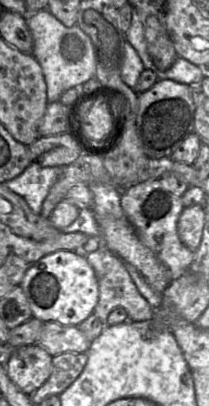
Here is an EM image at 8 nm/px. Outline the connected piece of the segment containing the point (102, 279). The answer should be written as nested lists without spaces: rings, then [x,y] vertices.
[[[101,246],[98,250],[88,253],[86,258],[94,269],[99,286],[99,300],[93,314],[106,322],[109,314],[115,308],[122,307],[127,311],[131,321],[152,321],[155,310],[138,291],[122,259],[109,249],[101,248]]]

